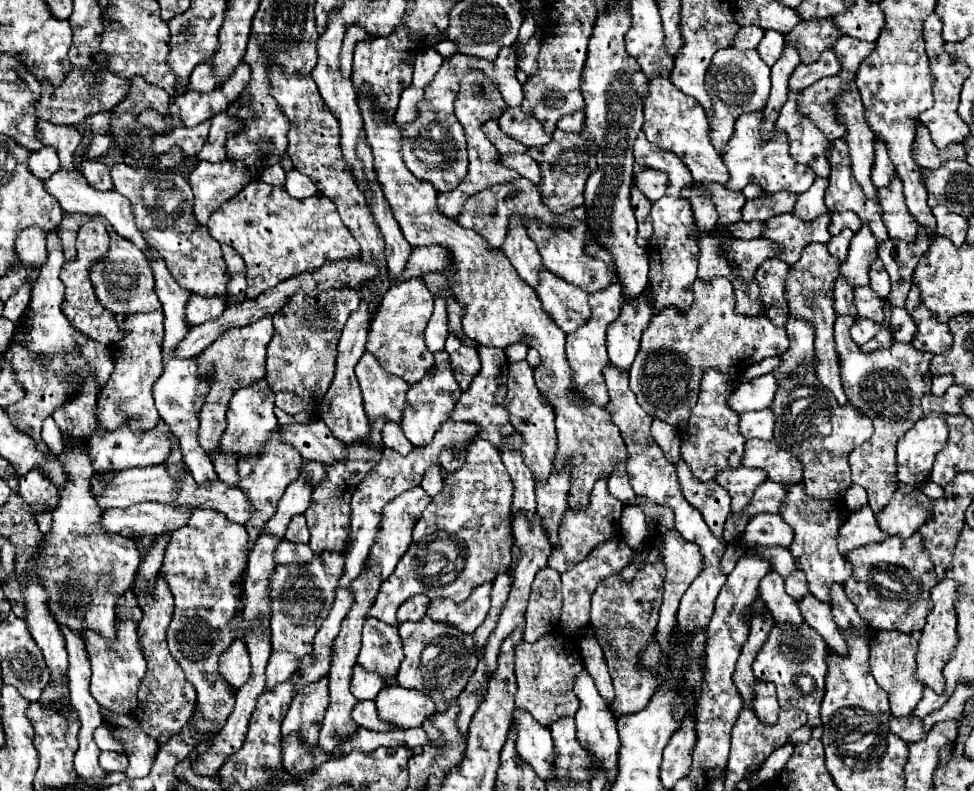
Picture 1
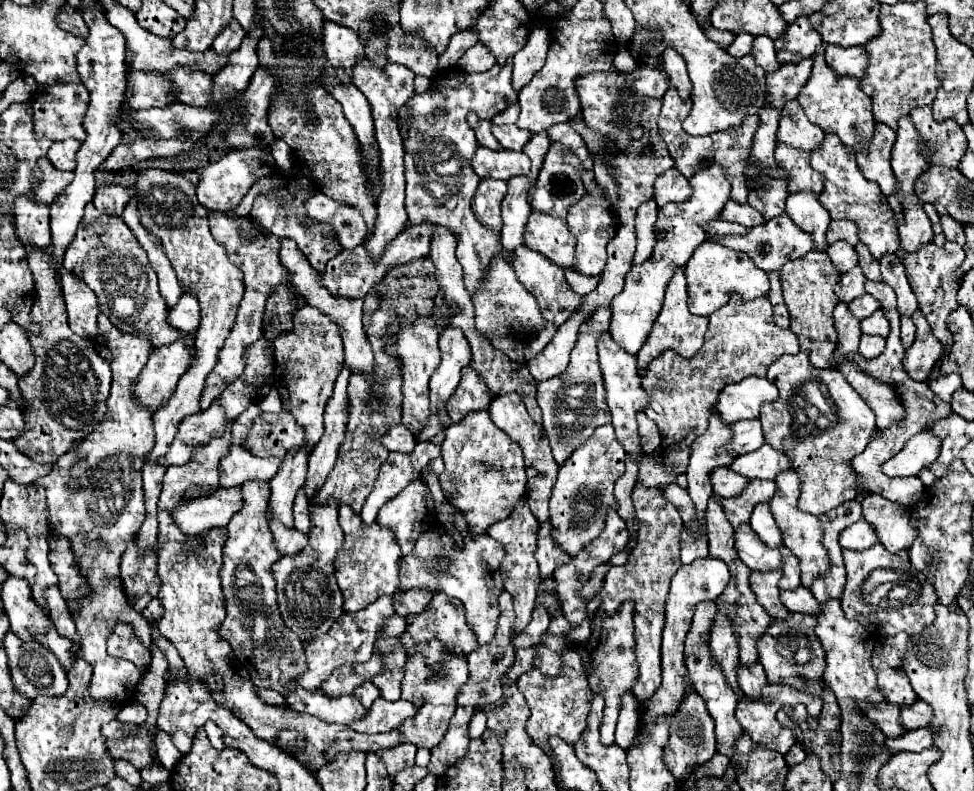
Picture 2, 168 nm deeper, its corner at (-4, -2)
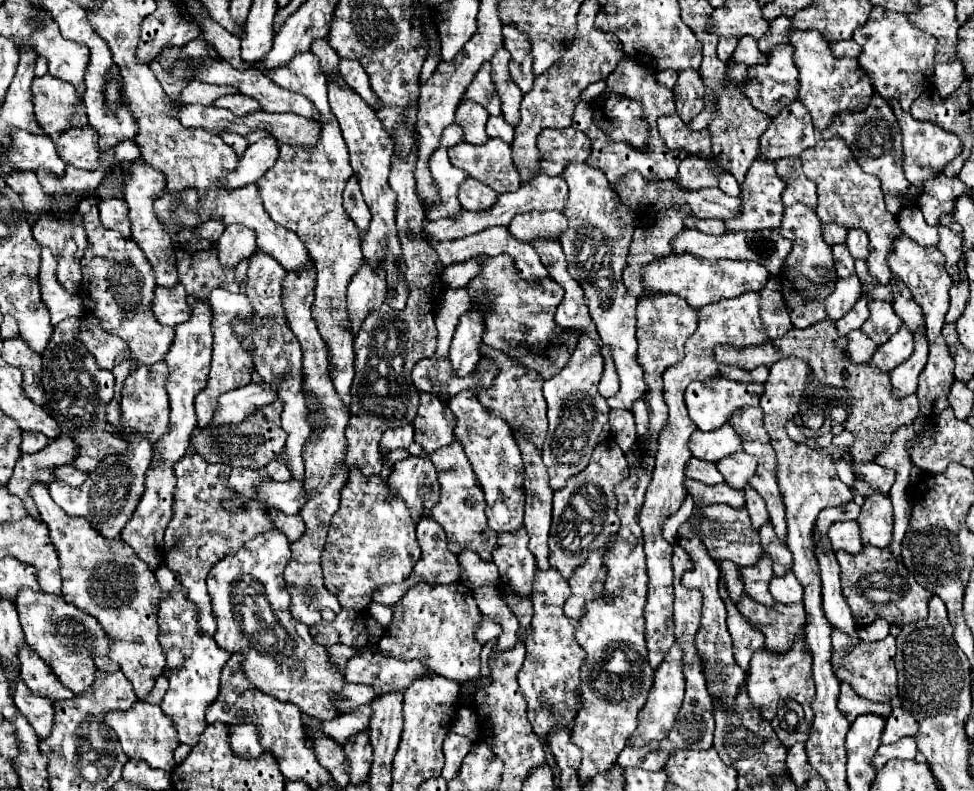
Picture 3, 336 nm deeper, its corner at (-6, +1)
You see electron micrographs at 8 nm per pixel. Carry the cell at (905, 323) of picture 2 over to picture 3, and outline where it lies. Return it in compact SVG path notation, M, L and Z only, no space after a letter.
M901 325L899 331L875 351L873 361L881 371L891 371L899 363L903 363L913 351L913 333L907 329L907 325Z

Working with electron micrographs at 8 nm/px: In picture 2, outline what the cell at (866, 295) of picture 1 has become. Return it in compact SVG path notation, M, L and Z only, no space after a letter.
M863 294L861 298L857 298L857 300L853 300L851 304L849 304L849 312L857 318L857 320L863 320L863 318L867 318L867 316L871 316L875 310L879 310L881 308L881 304L871 296L871 294Z

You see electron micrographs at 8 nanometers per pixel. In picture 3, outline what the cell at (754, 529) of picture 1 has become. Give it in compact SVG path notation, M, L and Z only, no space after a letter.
M749 485L745 487L745 495L747 495L745 509L749 511L751 523L753 523L755 529L761 529L765 523L769 523L769 519L767 519L767 505L765 505L763 497L755 489L751 489Z

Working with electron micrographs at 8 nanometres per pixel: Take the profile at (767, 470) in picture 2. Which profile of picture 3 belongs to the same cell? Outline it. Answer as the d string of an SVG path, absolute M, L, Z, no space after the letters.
M741 451L741 453L719 459L717 467L723 473L729 487L743 489L757 471L757 459L745 451Z

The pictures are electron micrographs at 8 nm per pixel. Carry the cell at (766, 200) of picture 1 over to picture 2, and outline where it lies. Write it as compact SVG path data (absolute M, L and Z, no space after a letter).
M725 202L725 210L721 210L721 220L727 220L727 222L737 222L741 226L747 226L747 228L753 228L757 224L763 224L765 220L761 218L761 214L751 208L749 204L739 204L739 202Z

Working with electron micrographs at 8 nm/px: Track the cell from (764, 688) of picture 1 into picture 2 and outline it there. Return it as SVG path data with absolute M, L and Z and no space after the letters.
M755 662L753 666L737 664L737 680L739 680L741 690L749 698L759 698L761 688L767 684L767 676L765 676L765 670L763 670L761 662Z

